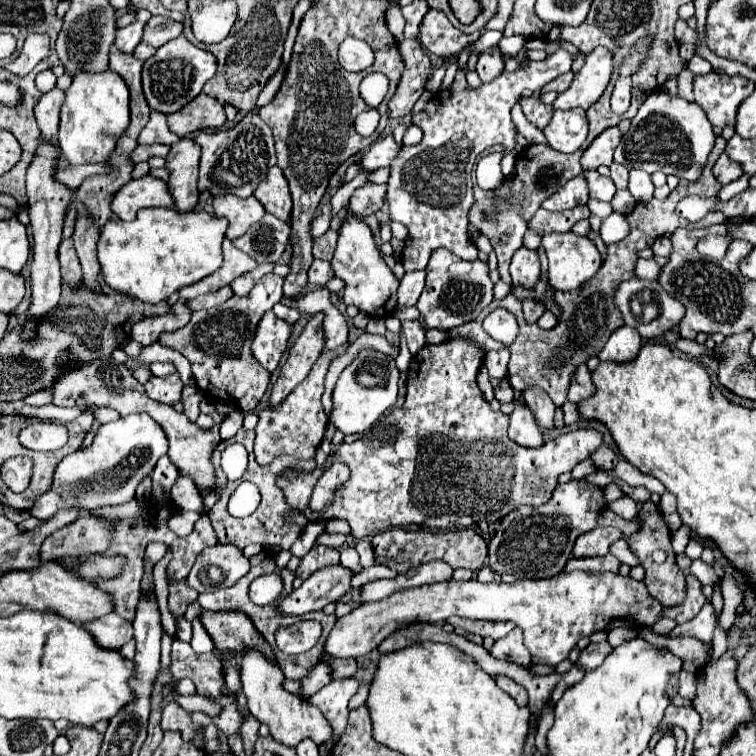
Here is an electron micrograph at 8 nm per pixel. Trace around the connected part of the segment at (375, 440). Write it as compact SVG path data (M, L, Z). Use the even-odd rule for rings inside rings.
M456 337L456 339L448 339L440 345L426 345L424 349L420 349L412 363L410 363L410 369L408 369L408 391L406 391L406 401L400 409L392 409L388 411L376 425L372 425L372 429L368 429L364 433L362 439L354 441L354 443L342 443L338 445L338 449L326 459L326 465L332 465L332 461L342 461L350 467L350 477L344 485L340 485L334 493L334 501L320 513L306 513L310 515L310 521L316 521L316 519L344 519L348 521L350 529L352 529L352 537L354 539L364 539L364 537L370 537L370 535L376 535L380 531L386 531L386 529L392 529L392 527L406 527L406 525L420 525L420 527L432 527L432 529L466 529L466 527L472 527L476 523L482 523L482 521L488 521L488 523L496 523L500 521L504 515L510 513L510 507L522 507L522 505L544 505L550 497L552 497L552 491L556 489L558 485L558 477L562 473L568 473L572 471L582 459L590 457L592 451L596 451L600 445L602 445L602 435L594 429L578 429L578 431L568 431L560 437L556 437L554 441L548 441L544 443L542 447L538 449L524 449L520 445L516 445L514 441L508 439L508 415L504 415L502 411L492 411L490 403L482 397L482 391L478 389L476 385L476 375L478 375L478 369L482 365L482 359L484 359L486 351L484 347L480 347L474 339L464 339L464 337ZM406 443L416 443L416 449L406 449Z

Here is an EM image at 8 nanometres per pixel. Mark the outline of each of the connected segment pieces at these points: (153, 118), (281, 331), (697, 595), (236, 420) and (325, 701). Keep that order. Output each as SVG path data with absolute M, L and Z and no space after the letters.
M158 111L150 113L150 121L138 135L138 145L152 145L152 143L172 145L176 141L178 141L178 137L166 125L166 115L158 113Z
M266 311L264 319L260 319L256 327L256 335L252 341L252 357L268 371L274 371L280 363L282 353L286 351L288 337L292 327L280 321L274 311Z
M688 575L686 577L686 599L684 599L684 603L680 603L676 607L664 607L662 617L674 619L680 625L680 623L686 623L688 619L694 619L704 603L706 603L706 597L702 595L700 581L694 575Z
M236 407L232 413L228 413L226 415L226 419L222 421L222 425L220 425L220 437L222 439L232 439L236 433L238 433L238 429L242 427L242 421L244 421L244 413Z
M338 679L330 681L326 687L322 687L318 693L314 693L308 701L318 707L328 723L332 725L334 733L344 733L346 721L348 721L348 701L358 691L356 679Z

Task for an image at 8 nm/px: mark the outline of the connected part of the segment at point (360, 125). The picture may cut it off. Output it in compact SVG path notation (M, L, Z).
M371 109L359 114L355 119L355 129L360 135L371 135L377 128L380 114L377 110Z

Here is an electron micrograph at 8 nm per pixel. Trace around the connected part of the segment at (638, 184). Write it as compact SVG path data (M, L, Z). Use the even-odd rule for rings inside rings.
M632 169L630 171L628 191L632 193L632 197L636 201L650 201L652 199L652 193L654 193L654 185L650 181L650 173L640 171L640 169Z

